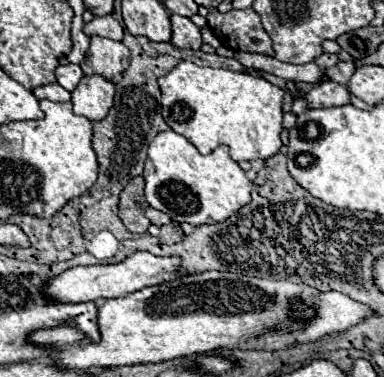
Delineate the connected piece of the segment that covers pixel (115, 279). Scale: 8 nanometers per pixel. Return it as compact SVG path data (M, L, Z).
M136 251L130 257L126 257L120 263L114 265L88 265L88 267L72 267L64 271L62 275L54 277L50 283L46 283L44 291L52 295L52 299L60 299L60 303L80 303L80 301L96 301L96 299L112 299L112 297L124 297L134 291L140 291L150 285L160 285L168 277L176 275L180 271L180 257L158 257L148 251Z

